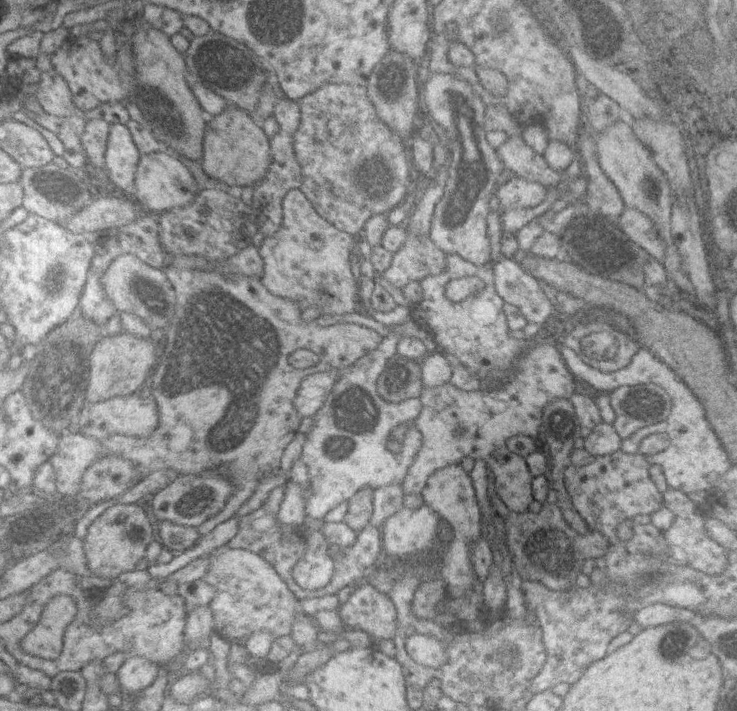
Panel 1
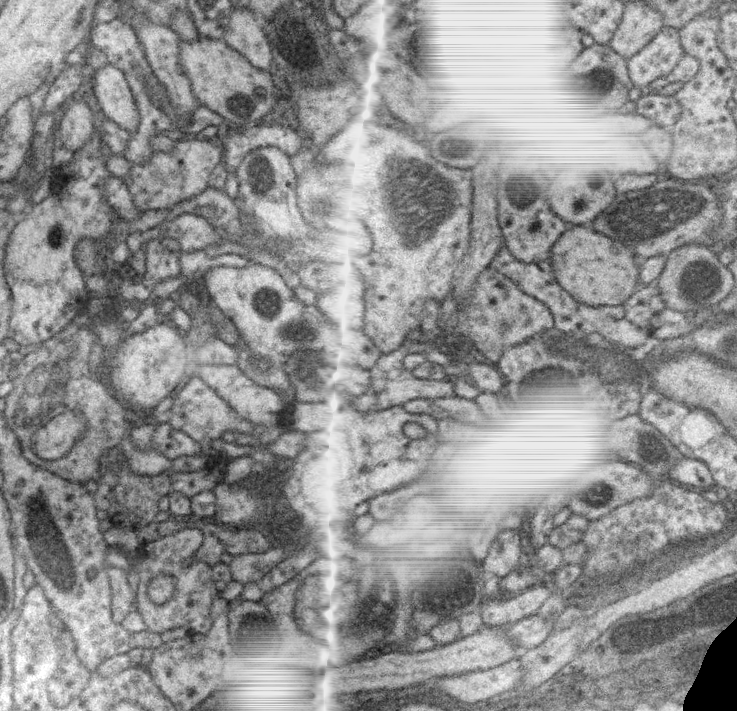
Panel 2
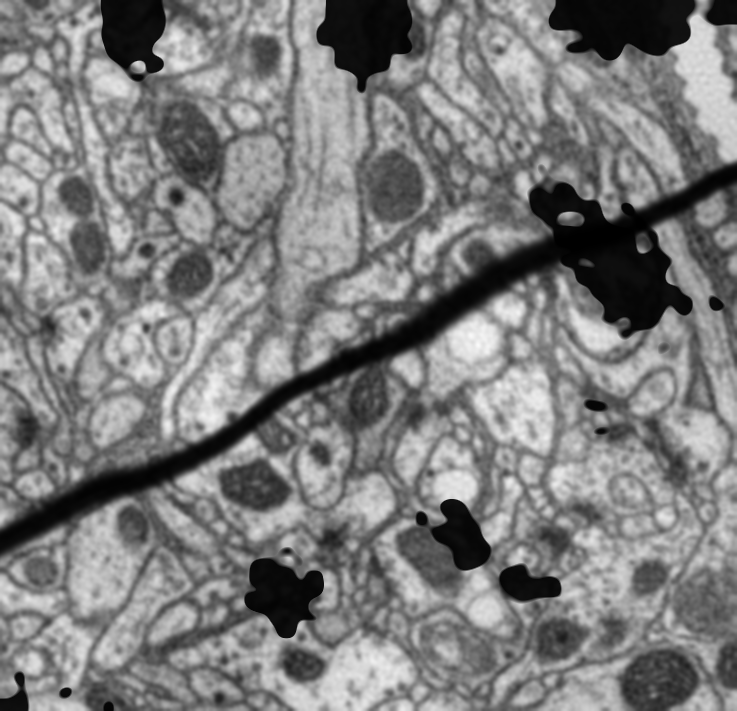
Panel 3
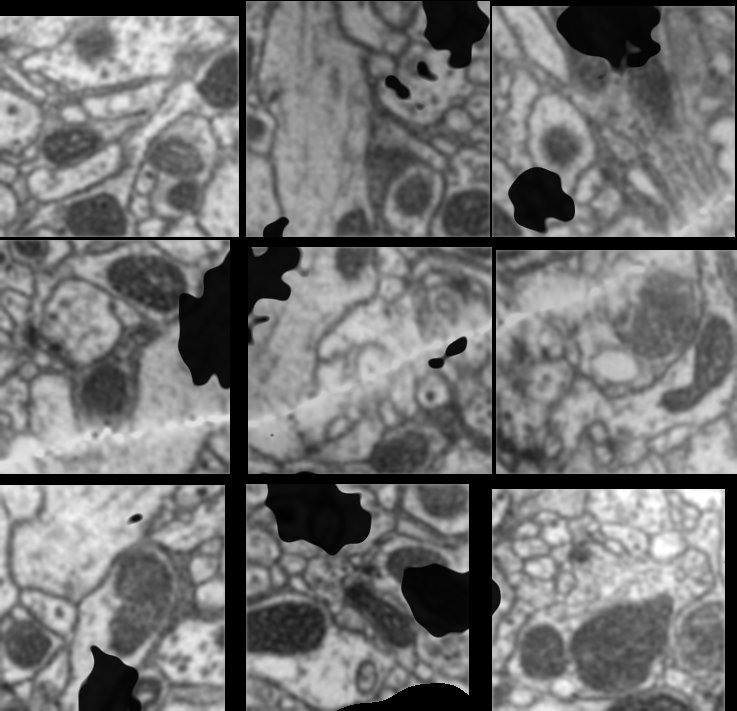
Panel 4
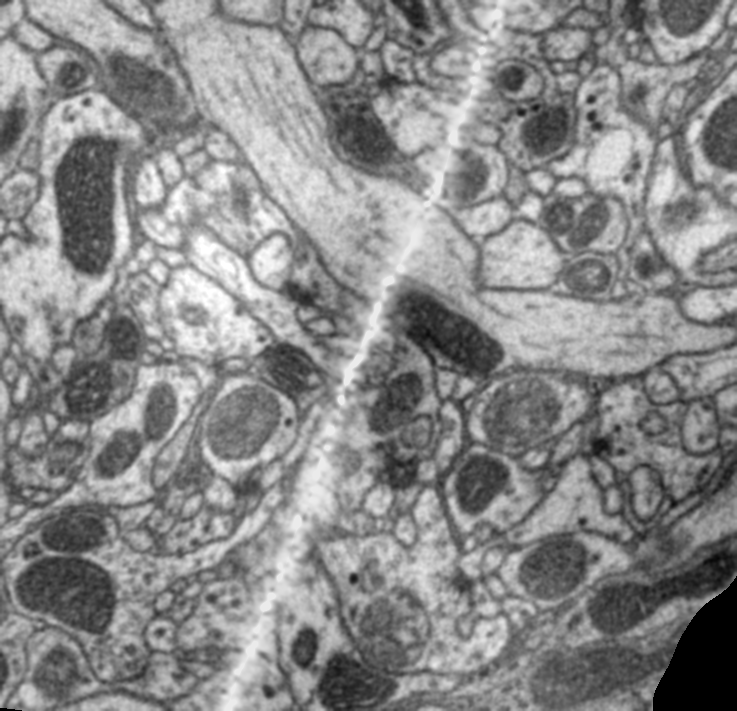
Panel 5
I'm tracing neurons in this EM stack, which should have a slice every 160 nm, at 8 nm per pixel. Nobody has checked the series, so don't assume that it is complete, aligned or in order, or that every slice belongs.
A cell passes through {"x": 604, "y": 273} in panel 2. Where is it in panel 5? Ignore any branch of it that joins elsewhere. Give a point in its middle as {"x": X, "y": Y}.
{"x": 523, "y": 257}

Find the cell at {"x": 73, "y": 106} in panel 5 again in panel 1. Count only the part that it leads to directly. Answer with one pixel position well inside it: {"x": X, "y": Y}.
{"x": 355, "y": 687}

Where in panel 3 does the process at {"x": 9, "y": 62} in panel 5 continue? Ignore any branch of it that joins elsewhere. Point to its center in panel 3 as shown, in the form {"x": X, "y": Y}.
{"x": 660, "y": 698}

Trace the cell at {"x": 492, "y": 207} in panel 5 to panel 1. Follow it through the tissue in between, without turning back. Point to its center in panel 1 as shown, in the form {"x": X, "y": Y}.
{"x": 165, "y": 183}

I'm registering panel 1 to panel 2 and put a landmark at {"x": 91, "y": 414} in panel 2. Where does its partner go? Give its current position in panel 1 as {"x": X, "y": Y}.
{"x": 471, "y": 611}

